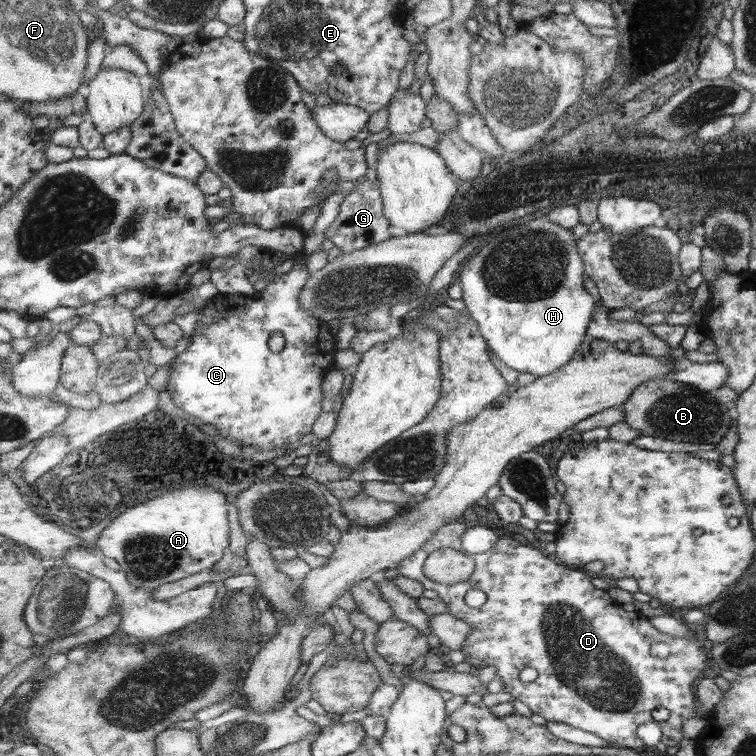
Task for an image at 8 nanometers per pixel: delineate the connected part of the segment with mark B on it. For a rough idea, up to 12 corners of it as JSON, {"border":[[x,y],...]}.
{"border":[[657,377],[625,408],[645,436],[718,443],[737,417],[714,392]]}

